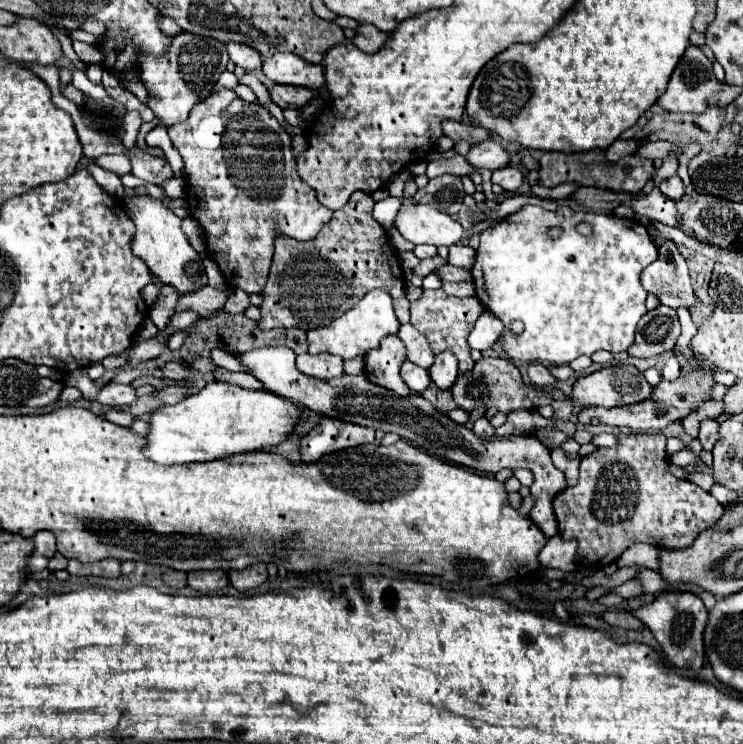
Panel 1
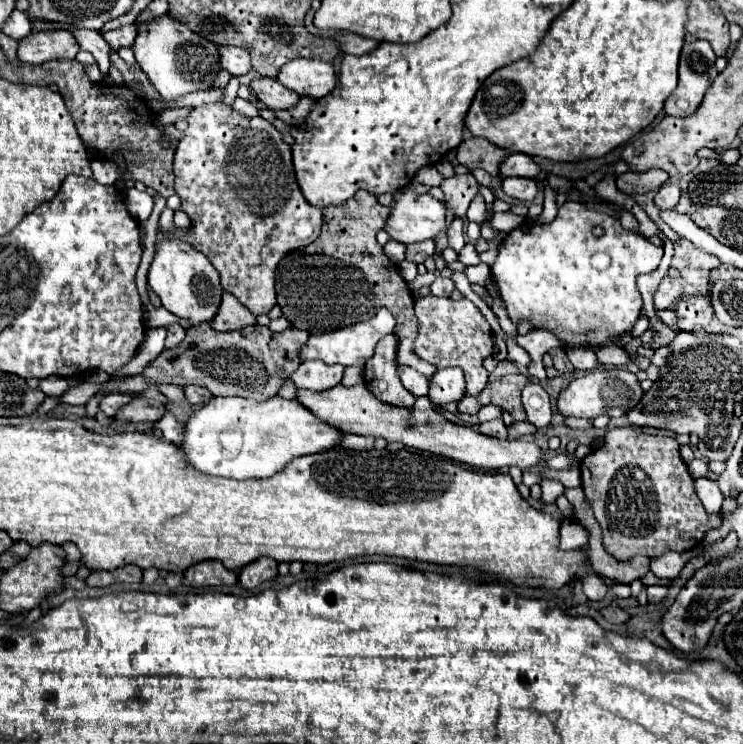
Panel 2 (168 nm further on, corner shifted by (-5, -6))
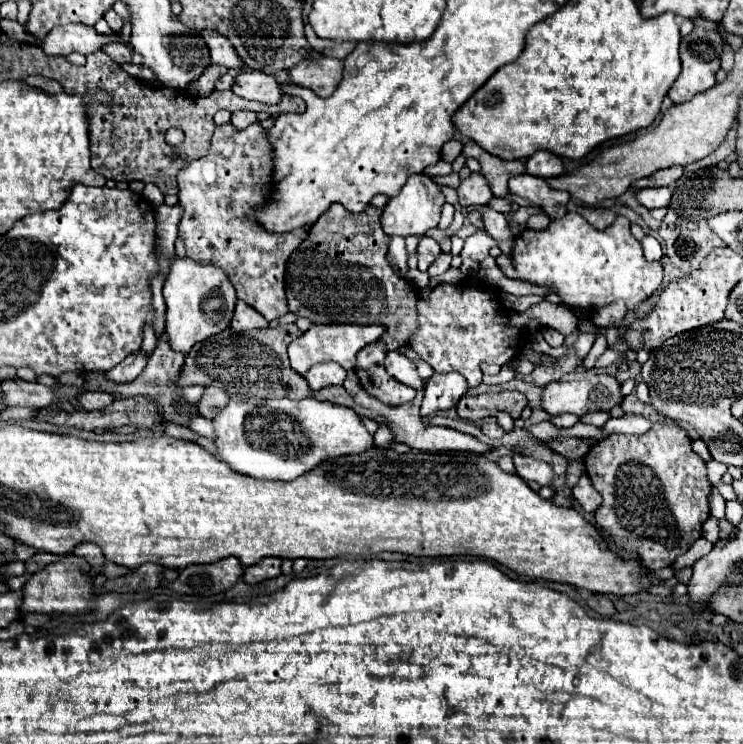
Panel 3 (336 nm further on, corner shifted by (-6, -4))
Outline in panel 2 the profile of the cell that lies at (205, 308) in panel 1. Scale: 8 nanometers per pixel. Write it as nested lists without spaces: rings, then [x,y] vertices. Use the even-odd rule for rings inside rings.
[[[224,294],[222,304],[220,304],[220,312],[216,314],[216,318],[212,320],[212,328],[214,330],[222,330],[222,332],[232,332],[232,330],[240,330],[246,326],[256,324],[256,316],[252,312],[248,312],[248,308],[244,308],[232,294]]]

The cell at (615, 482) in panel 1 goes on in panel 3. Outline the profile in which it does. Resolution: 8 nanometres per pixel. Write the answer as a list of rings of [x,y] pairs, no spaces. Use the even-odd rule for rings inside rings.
[[[657,422],[641,436],[609,434],[609,438],[591,446],[585,456],[585,470],[593,488],[603,496],[603,502],[595,512],[597,528],[609,534],[617,548],[623,548],[625,554],[637,558],[647,568],[657,570],[671,566],[677,556],[689,550],[691,540],[701,538],[701,526],[709,518],[707,494],[711,484],[707,480],[705,462],[691,450],[691,438],[681,426]]]

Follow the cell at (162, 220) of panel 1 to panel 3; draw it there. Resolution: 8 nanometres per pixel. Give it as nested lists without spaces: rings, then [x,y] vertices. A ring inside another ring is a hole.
[[[175,256],[169,268],[169,276],[163,284],[163,296],[167,304],[167,338],[173,342],[173,350],[187,354],[193,344],[203,342],[211,334],[225,330],[235,310],[235,290],[229,278],[213,264],[195,262],[191,258]]]

